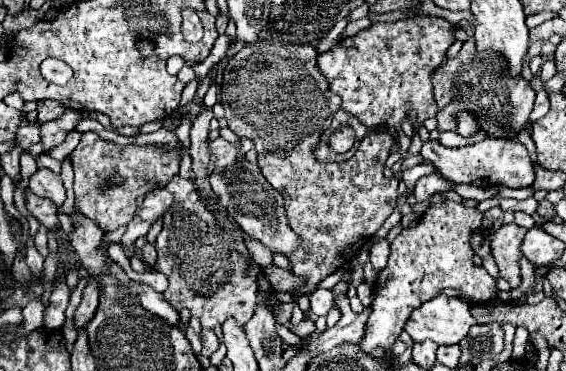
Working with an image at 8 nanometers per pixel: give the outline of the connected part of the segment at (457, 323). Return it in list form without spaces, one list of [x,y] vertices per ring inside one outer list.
[[[438,296],[430,302],[424,302],[412,312],[404,330],[414,342],[434,340],[436,344],[458,344],[474,326],[476,320],[470,314],[470,306],[458,298]]]

